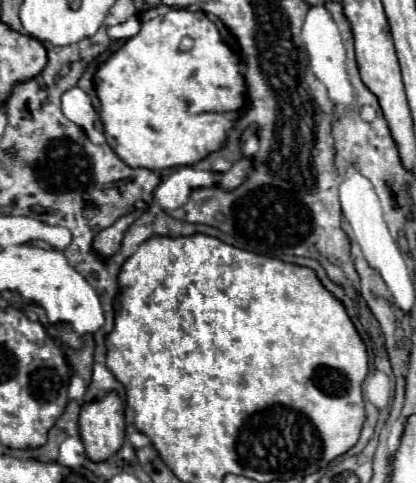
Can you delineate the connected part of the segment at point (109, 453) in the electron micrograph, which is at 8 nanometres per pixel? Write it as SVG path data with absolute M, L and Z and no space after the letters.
M116 392L106 394L102 400L86 402L80 410L80 438L86 456L92 462L112 458L124 442L124 406Z

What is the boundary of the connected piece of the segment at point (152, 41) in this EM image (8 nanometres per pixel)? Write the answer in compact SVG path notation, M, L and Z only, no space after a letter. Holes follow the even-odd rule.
M170 8L166 14L142 22L140 32L100 64L94 74L96 88L108 146L128 166L148 170L192 166L206 158L206 154L220 150L226 142L226 130L232 128L240 110L246 106L246 86L238 72L238 56L204 12L188 12L186 8ZM184 36L190 36L194 46L180 54L178 46Z

